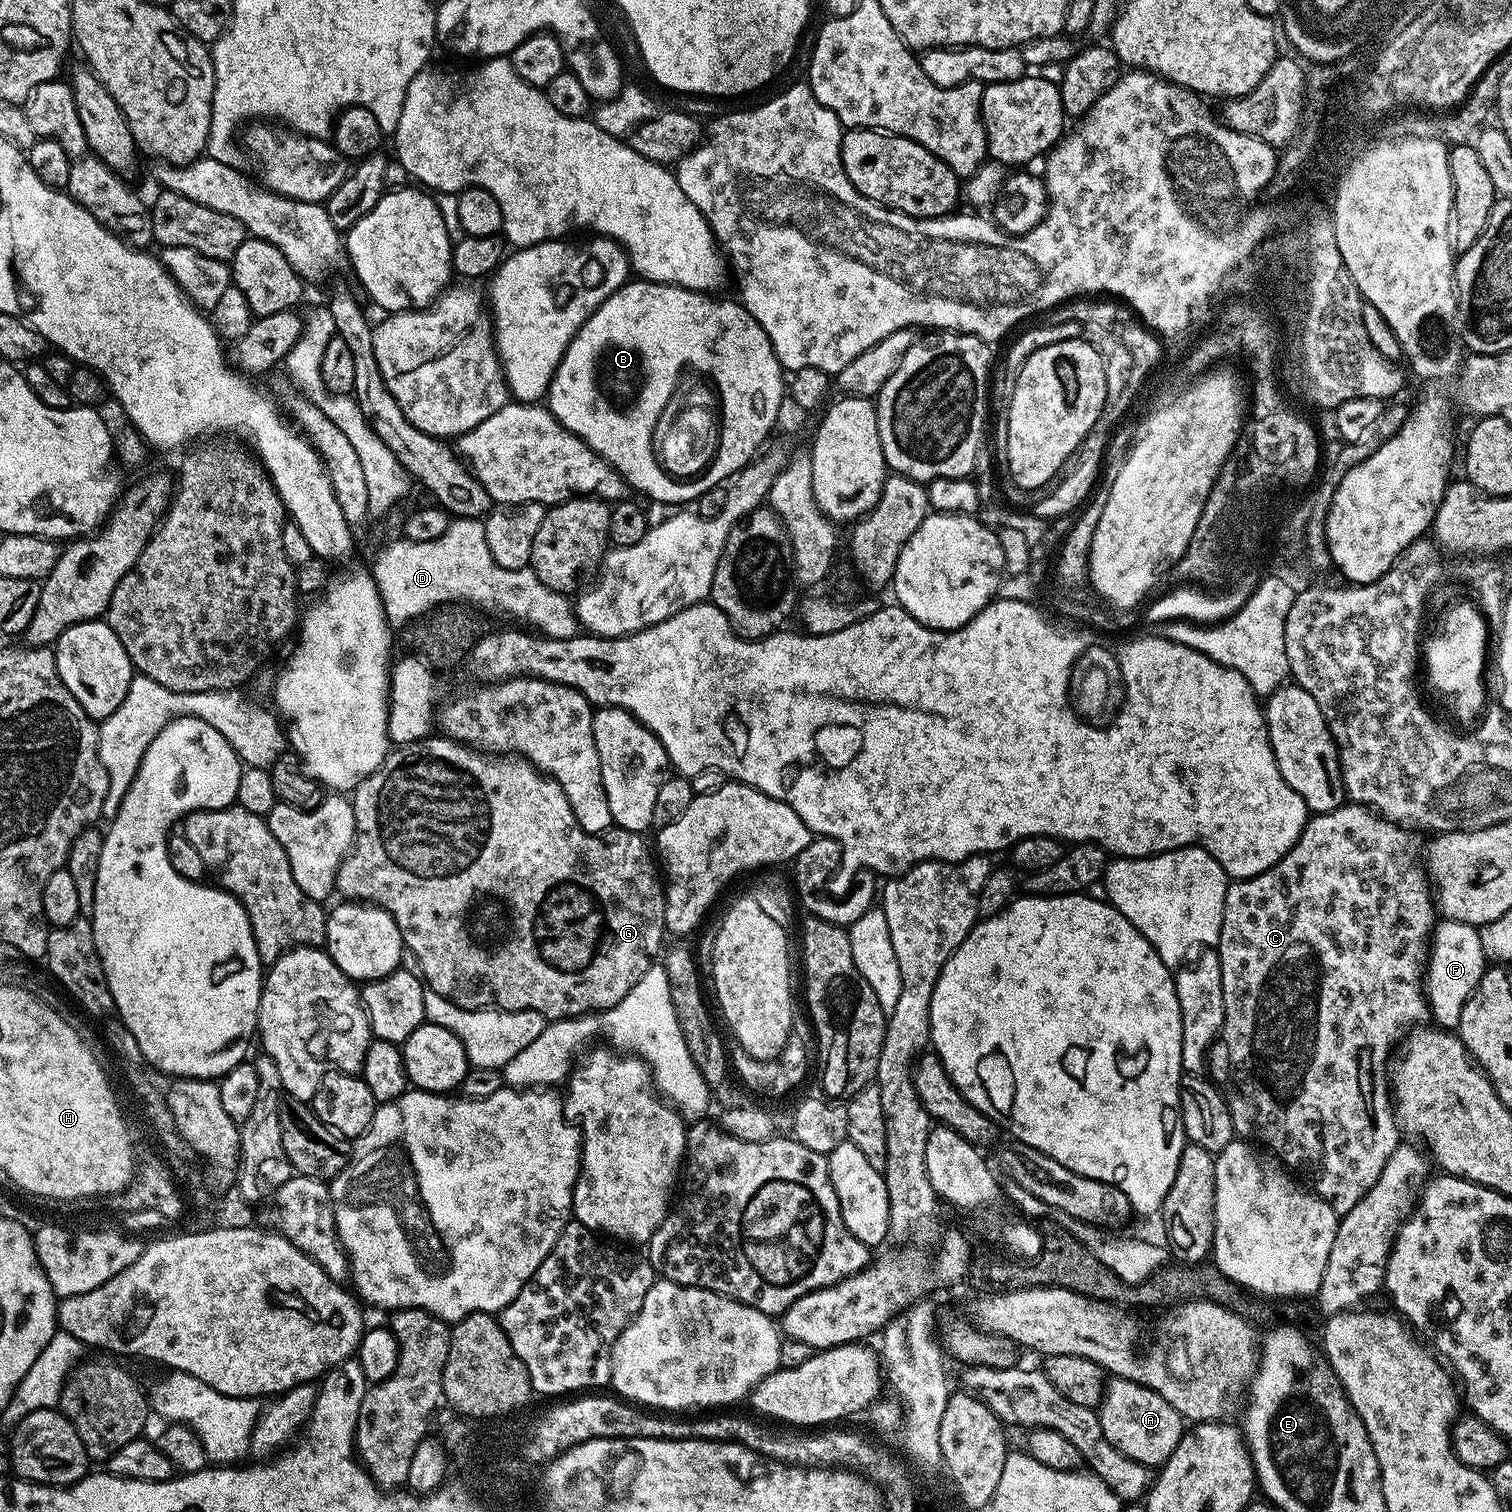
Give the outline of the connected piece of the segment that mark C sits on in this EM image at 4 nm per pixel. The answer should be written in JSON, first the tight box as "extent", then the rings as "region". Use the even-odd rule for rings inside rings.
{"extent":[1215,802,1438,1217],"region":[[[1346,802],[1332,812],[1313,815],[1296,845],[1270,870],[1251,876],[1248,880],[1232,880],[1226,890],[1218,943],[1226,1014],[1218,1040],[1221,1045],[1224,1043],[1228,1068],[1218,1069],[1215,1079],[1228,1104],[1235,1135],[1257,1145],[1265,1144],[1270,1151],[1276,1152],[1275,1159],[1285,1169],[1293,1173],[1301,1172],[1309,1180],[1307,1183],[1311,1191],[1324,1199],[1335,1210],[1337,1217],[1344,1216],[1354,1210],[1358,1202],[1362,1202],[1374,1182],[1378,1182],[1386,1162],[1390,1162],[1390,1154],[1394,1154],[1394,1150],[1402,1143],[1390,1091],[1388,1055],[1396,1043],[1397,1047],[1409,1033],[1427,1025],[1430,1020],[1428,997],[1424,995],[1423,983],[1426,949],[1430,944],[1432,929],[1438,923],[1438,909],[1430,881],[1422,867],[1421,845],[1419,848],[1412,836],[1415,835],[1409,829],[1377,816],[1371,808]]]}

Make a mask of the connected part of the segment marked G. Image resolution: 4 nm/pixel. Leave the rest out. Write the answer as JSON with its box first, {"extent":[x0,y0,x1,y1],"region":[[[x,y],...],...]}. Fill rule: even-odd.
{"extent":[335,738,666,1022],"region":[[[440,738],[429,756],[412,751],[416,750],[408,746],[389,751],[382,766],[371,772],[351,793],[356,839],[352,842],[352,851],[340,864],[335,891],[341,892],[345,901],[374,904],[386,909],[398,926],[405,949],[418,958],[420,976],[425,985],[460,1008],[495,1006],[501,1012],[530,1010],[541,1012],[545,1021],[551,1022],[595,1014],[622,1002],[642,974],[653,967],[655,960],[652,959],[661,955],[660,943],[666,937],[666,884],[658,871],[649,841],[647,844],[641,833],[627,832],[625,828],[613,827],[603,834],[586,832],[576,820],[570,798],[566,798],[566,790],[562,790],[560,783],[519,754],[489,754],[447,738]]]}

